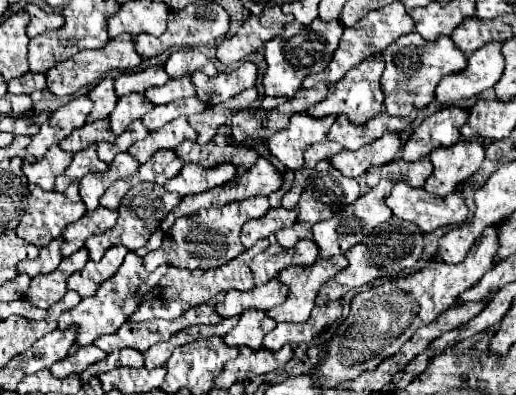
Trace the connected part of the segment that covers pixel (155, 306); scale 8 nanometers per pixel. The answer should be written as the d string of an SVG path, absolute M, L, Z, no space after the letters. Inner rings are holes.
M243 257L233 259L233 261L225 263L225 265L215 267L215 269L209 269L209 271L197 271L195 275L193 275L191 269L169 267L169 271L161 277L159 287L155 287L153 291L149 291L145 295L145 299L139 303L137 311L129 317L129 321L147 321L147 319L153 319L153 317L159 317L159 319L175 319L183 311L209 301L219 291L229 291L229 289L249 291L253 287L255 287L253 275L249 273L249 265L247 265L247 261Z

